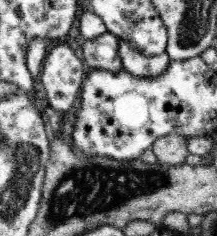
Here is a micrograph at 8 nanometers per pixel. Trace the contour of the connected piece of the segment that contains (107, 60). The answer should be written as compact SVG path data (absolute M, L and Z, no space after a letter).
M104 33L94 39L85 39L82 45L85 65L102 71L122 71L124 68L118 54L118 38L112 33Z

